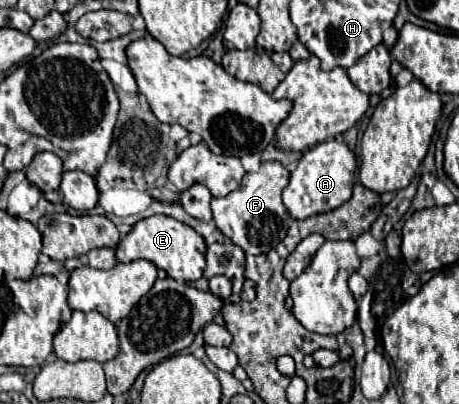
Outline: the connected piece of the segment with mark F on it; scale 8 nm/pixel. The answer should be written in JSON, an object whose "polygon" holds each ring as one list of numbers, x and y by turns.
{"polygon":[[263,162,259,166,257,172,247,172,241,180,241,186,233,192,229,192,223,198,213,198,211,200,211,212,213,212,213,220,217,224,217,228,223,232,223,236,227,236,233,244,241,246,245,254,267,254,271,248,275,248,287,234,287,226,289,226,289,216,287,210,283,206,281,200,281,192,283,188,289,184,289,172,279,164,279,162]]}

